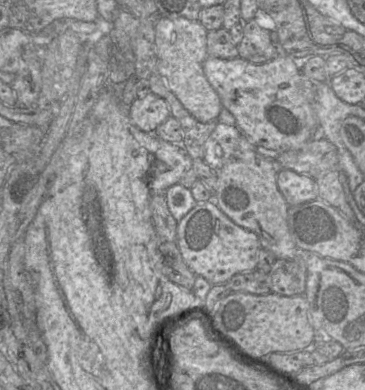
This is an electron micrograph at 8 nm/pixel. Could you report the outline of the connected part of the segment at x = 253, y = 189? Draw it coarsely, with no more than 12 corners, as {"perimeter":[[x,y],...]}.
{"perimeter":[[275,158],[231,159],[212,201],[261,248],[294,259]]}

